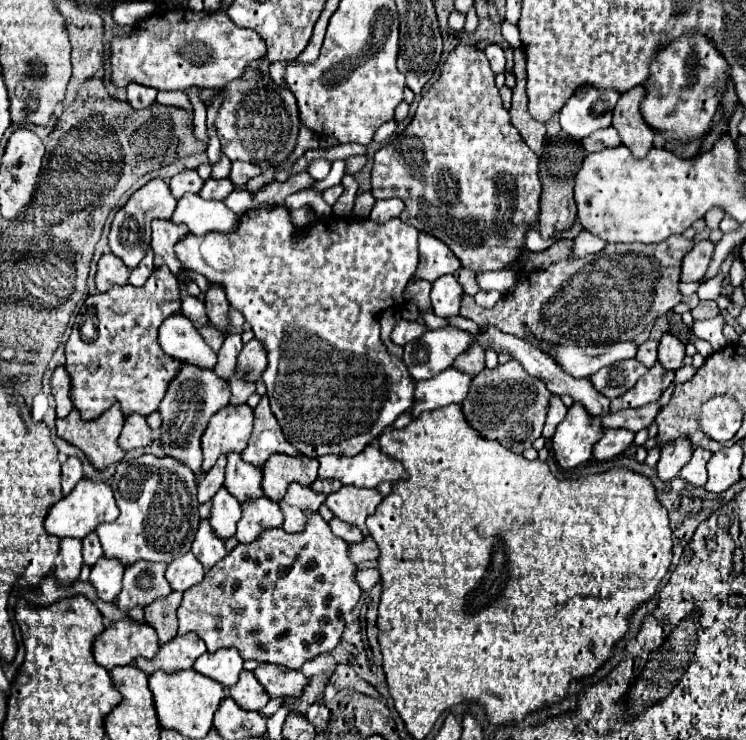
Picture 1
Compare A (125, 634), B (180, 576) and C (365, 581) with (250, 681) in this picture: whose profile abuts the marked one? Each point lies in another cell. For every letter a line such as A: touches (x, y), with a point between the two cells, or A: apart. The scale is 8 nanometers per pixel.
A: apart
B: apart
C: apart

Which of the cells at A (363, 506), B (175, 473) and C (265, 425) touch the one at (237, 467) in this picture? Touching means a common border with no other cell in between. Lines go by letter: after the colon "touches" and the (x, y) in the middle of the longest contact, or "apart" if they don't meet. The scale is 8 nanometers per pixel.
A: apart
B: apart
C: touches (250, 461)

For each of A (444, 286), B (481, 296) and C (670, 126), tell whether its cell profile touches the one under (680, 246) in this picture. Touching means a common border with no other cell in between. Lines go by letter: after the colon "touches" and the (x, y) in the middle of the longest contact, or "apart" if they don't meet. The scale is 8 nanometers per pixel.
A: touches (460, 302)
B: touches (486, 307)
C: apart

